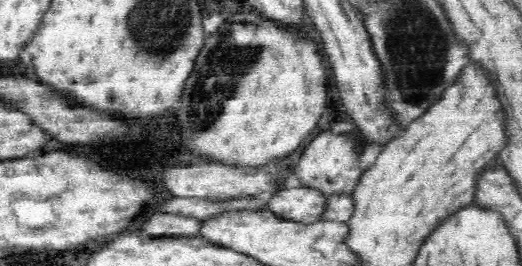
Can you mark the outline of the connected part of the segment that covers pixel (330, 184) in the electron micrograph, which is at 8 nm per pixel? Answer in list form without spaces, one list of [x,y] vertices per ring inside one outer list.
[[[325,131],[309,143],[299,162],[291,170],[301,187],[316,191],[325,199],[333,198],[335,195],[351,195],[355,184],[362,177],[358,157],[355,141],[351,137]]]

